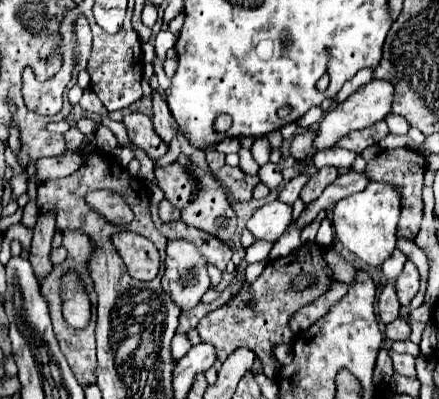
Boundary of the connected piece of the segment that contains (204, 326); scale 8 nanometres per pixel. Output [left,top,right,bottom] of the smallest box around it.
[198,243,332,379]

